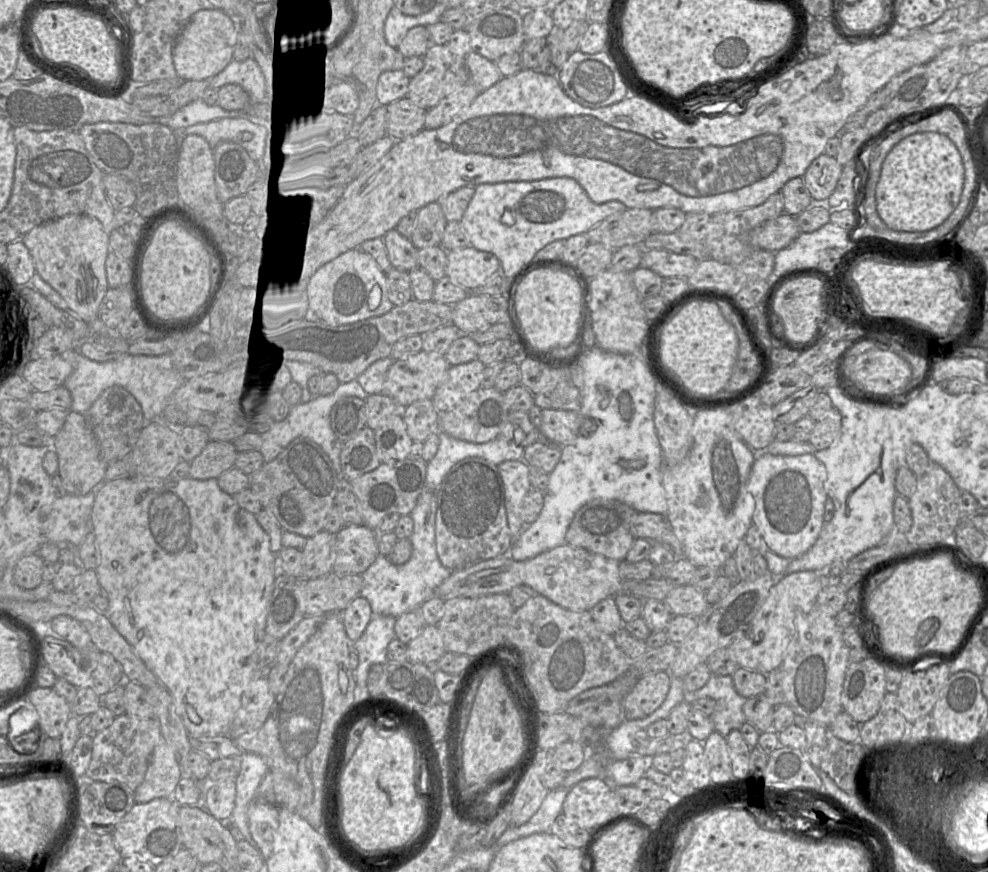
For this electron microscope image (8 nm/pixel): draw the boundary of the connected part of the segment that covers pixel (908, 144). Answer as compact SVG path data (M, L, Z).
M915 133L902 139L885 157L875 187L876 209L894 231L932 230L956 209L963 185L964 166L955 144L941 133Z

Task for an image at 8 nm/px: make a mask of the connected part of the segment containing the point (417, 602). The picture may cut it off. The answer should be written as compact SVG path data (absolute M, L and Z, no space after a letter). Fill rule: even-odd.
M425 486L410 514L414 522L413 533L409 538L412 543L410 559L404 564L395 565L387 556L379 555L374 563L361 574L363 587L360 596L369 601L373 615L398 617L417 609L454 572L443 566L437 554L432 492Z

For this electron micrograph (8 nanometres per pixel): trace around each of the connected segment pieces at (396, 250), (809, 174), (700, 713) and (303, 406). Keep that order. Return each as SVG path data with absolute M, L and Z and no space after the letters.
M391 230L382 237L389 261L393 268L409 272L418 266L418 249L397 230Z
M821 154L802 176L814 203L825 203L836 188L843 166L835 157Z
M711 675L702 688L693 693L685 693L683 702L689 702L692 705L687 733L698 741L705 741L714 731L726 737L732 730L740 729L746 722L743 713L745 700L736 691L731 676Z
M357 380L340 383L337 389L325 396L314 397L310 401L288 406L287 412L280 418L273 419L259 432L259 449L264 462L271 462L294 439L302 437L310 439L319 445L331 460L338 475L342 475L340 454L342 442L334 434L330 425L330 412L333 406L342 398L354 396L365 400L369 394L362 388Z

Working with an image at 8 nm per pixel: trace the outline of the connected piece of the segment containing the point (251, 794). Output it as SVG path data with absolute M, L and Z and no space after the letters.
M243 752L240 758L241 769L235 778L236 797L231 816L233 826L248 842L255 846L254 840L246 828L247 807L256 799L256 791L269 772L269 768L264 759L258 754Z

